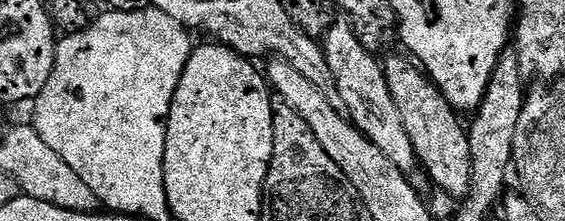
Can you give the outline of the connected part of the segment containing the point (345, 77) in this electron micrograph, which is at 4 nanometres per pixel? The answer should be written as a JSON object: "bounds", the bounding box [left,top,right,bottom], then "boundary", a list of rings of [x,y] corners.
{"bounds":[322,19,418,175],"boundary":[[[347,19],[333,20],[331,29],[322,38],[322,48],[326,63],[330,63],[331,74],[338,85],[338,92],[345,103],[344,113],[349,121],[364,133],[370,143],[374,143],[382,154],[404,174],[412,175],[418,169],[417,157],[410,136],[403,126],[401,112],[387,85],[384,66],[377,54],[371,53],[352,30],[352,23]]]}

